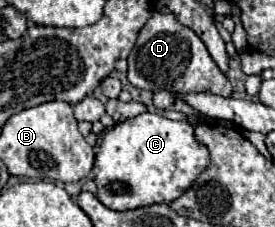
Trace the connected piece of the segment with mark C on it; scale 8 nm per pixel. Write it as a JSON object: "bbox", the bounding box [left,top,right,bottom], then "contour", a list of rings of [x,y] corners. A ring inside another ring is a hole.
{"bbox":[93,112,209,210],"contour":[[[143,112],[101,134],[93,166],[97,198],[111,210],[133,210],[157,202],[169,204],[195,182],[207,164],[209,152],[195,140],[193,126]]]}

